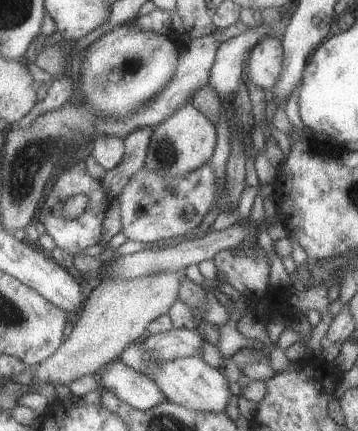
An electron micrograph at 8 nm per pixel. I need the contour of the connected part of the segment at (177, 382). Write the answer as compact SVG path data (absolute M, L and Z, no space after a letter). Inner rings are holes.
M142 340L131 344L121 358L138 372L150 375L150 378L153 378L160 385L160 388L171 401L187 406L189 409L224 413L230 404L230 398L233 395L230 380L225 372L214 368L212 364L208 364L200 355L197 357L180 357L169 361L155 361L155 356L147 351L144 340Z

